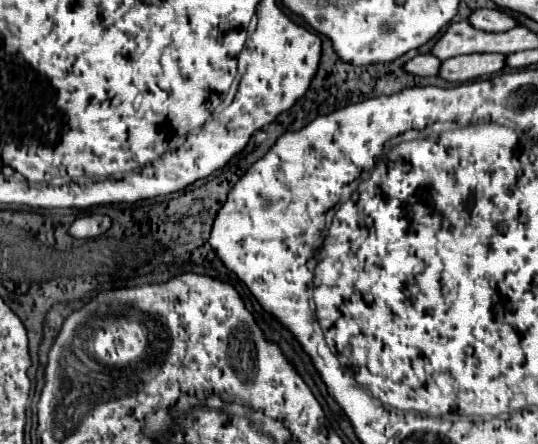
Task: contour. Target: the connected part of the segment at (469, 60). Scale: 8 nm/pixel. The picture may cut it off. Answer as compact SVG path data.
M466 54L444 60L438 76L448 82L470 82L474 78L482 78L504 68L502 54Z

